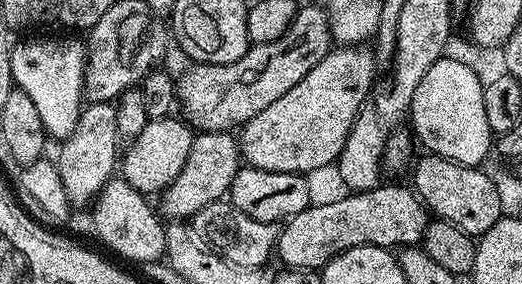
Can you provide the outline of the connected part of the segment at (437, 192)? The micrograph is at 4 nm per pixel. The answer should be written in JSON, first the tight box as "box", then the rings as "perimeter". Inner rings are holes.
{"box":[413,153,504,236],"perimeter":[[[432,153],[423,157],[427,158],[421,159],[420,162],[418,159],[413,166],[413,189],[438,221],[448,222],[461,228],[461,232],[478,236],[489,232],[489,228],[493,228],[493,224],[497,224],[500,218],[504,217],[503,198],[499,195],[494,180],[483,168],[462,166]]]}

